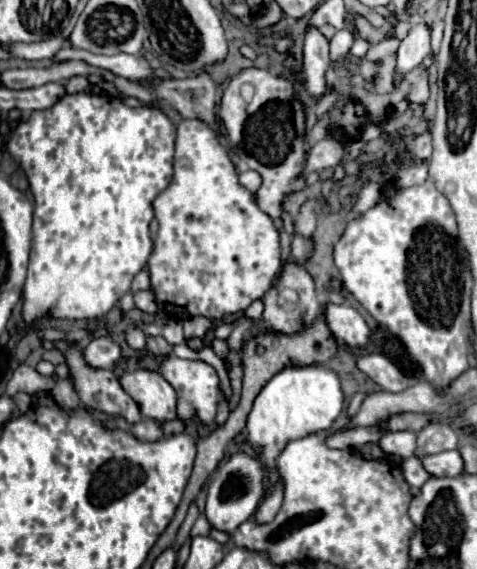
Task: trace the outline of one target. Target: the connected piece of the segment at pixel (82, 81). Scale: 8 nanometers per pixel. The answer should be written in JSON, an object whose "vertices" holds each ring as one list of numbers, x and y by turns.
{"vertices":[[75,76,71,78,65,86,66,93,74,94,84,91,89,85,84,76]]}

